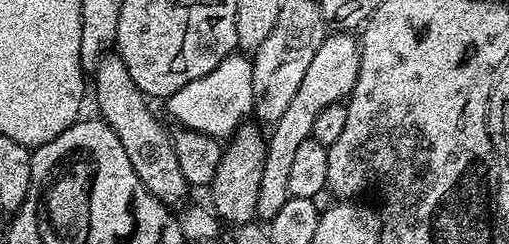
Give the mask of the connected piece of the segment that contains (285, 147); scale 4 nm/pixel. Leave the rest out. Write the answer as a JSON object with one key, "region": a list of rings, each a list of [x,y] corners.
{"region":[[[351,34],[328,35],[314,55],[309,70],[305,70],[305,78],[301,78],[301,86],[297,86],[297,94],[293,97],[293,102],[289,102],[289,110],[281,114],[281,118],[273,125],[266,137],[265,170],[261,174],[261,190],[257,190],[255,211],[260,221],[271,221],[277,214],[277,210],[285,206],[289,196],[289,170],[293,157],[297,155],[297,146],[311,139],[313,122],[317,122],[317,114],[321,114],[325,106],[346,101],[350,97],[353,86],[357,82],[358,69],[358,39]]]}

